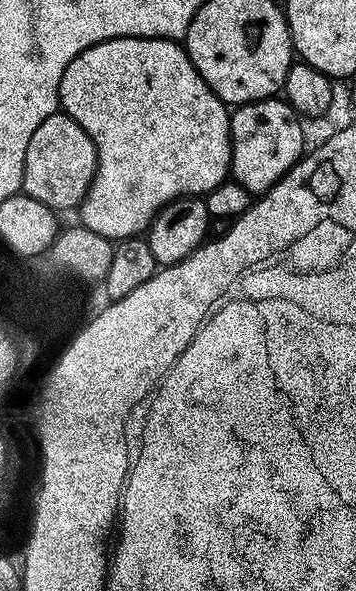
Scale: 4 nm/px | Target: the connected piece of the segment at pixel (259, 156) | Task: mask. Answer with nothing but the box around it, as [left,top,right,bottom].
[230,97,305,195]

